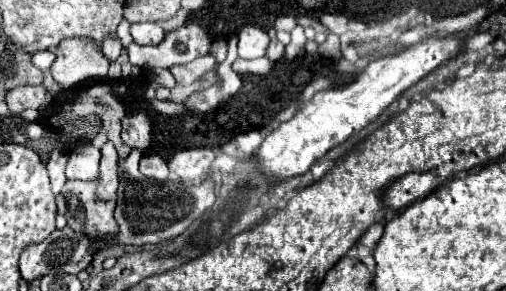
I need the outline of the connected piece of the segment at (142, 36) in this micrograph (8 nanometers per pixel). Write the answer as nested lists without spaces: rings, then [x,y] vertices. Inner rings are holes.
[[[136,23],[130,33],[138,45],[158,45],[164,39],[164,29],[158,23]]]

